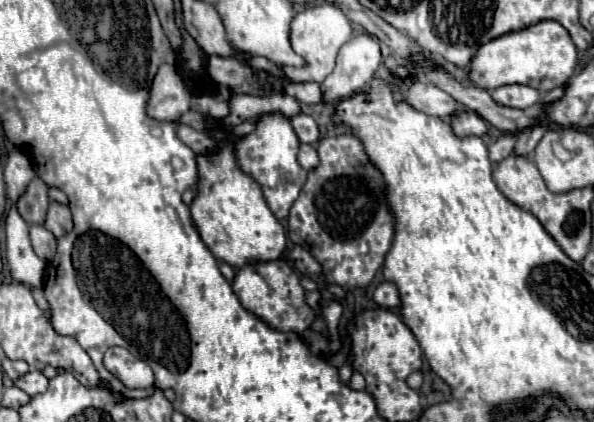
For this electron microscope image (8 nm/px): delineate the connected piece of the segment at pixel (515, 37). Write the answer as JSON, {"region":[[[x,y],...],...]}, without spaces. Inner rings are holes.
{"region":[[[543,20],[519,32],[507,32],[479,46],[469,66],[469,80],[475,86],[493,90],[505,84],[527,84],[541,94],[547,94],[555,86],[565,84],[577,68],[577,48],[573,46],[569,32],[553,20]]]}

